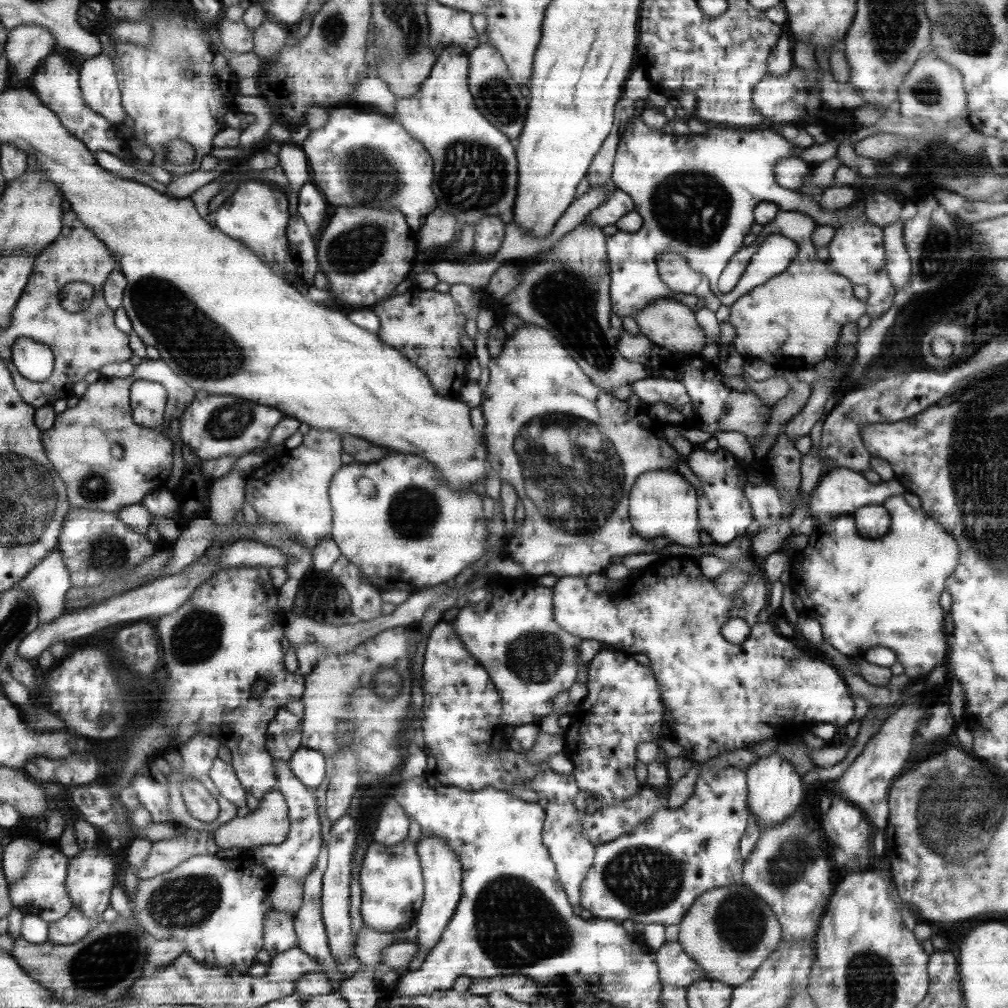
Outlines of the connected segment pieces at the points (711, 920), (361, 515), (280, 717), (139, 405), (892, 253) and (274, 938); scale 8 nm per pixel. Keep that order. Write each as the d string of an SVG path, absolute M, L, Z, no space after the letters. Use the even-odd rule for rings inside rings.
M742 882L705 892L689 908L688 914L682 919L679 927L677 941L705 970L707 979L721 981L733 987L741 986L753 979L761 964L766 962L783 940L781 921L777 919L776 913L753 889L746 887Z
M404 453L389 454L384 459L380 459L374 463L351 462L347 465L343 464L341 470L333 475L329 490L329 499L332 501L333 506L332 536L338 541L337 545L341 551L341 555L345 556L349 562L352 562L360 572L364 573L375 588L394 587L402 590L402 592L416 593L428 587L436 586L436 584L448 582L450 578L455 578L465 568L471 567L484 556L487 543L489 542L488 530L486 530L487 518L484 518L484 497L474 492L450 490L444 482L445 480L440 476L440 471L434 464L430 464L428 460L422 460L422 458L418 458L418 456L410 456L410 454ZM364 476L372 482L372 488L376 491L375 496L374 490L368 492L368 496L364 496L362 484L358 484L358 479L360 478L360 480L362 480Z
M281 707L269 723L268 749L274 759L289 761L301 747L304 720Z
M136 380L132 387L134 422L144 428L161 428L165 422L167 390L159 382Z
M898 219L882 229L885 247L884 272L890 277L896 290L905 287L911 277L912 261L905 245L903 223Z
M274 910L265 920L265 946L271 956L296 947L298 939L297 915Z

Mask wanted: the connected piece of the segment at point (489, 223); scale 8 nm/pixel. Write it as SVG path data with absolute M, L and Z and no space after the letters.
M487 216L477 220L473 250L470 254L494 257L505 240L505 225L499 216Z

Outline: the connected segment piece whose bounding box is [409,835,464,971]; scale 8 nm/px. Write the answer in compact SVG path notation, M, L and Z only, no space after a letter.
M422 835L418 840L417 852L420 855L421 869L425 879L425 896L421 911L418 913L415 922L418 929L416 943L419 944L419 951L413 962L409 964L409 971L420 969L426 955L440 942L445 928L448 927L449 922L456 914L457 904L460 903L463 894L461 879L462 875L464 875L464 869L461 860L458 858L457 853L454 852L454 849L443 841L443 838L436 835L429 837Z

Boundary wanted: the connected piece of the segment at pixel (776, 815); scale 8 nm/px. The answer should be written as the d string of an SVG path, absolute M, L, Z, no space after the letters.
M772 753L767 757L759 757L746 771L751 816L761 826L762 832L764 829L776 827L797 811L798 804L802 802L802 796L804 796L804 788L802 788L800 776L796 774L792 763L784 755Z

